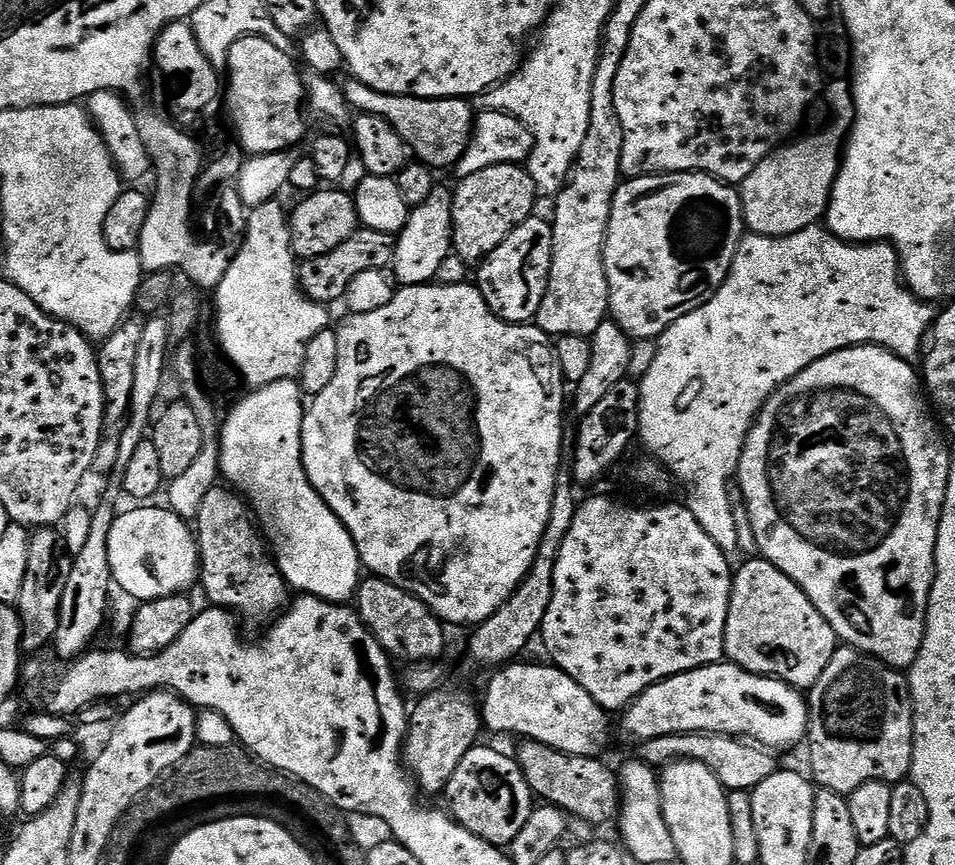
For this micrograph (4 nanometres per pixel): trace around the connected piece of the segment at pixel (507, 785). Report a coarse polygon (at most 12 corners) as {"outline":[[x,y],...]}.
{"outline":[[471,748],[442,796],[478,838],[511,845],[534,807],[515,759]]}

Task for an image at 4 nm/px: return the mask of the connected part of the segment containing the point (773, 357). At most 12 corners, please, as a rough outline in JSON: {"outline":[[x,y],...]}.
{"outline":[[745,235],[639,377],[639,443],[723,552],[778,388],[843,348],[921,359],[890,244]]}

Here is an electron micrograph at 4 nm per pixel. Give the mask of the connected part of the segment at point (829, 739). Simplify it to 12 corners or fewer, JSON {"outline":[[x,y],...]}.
{"outline":[[837,647],[807,693],[810,776],[848,797],[912,770],[899,668]]}

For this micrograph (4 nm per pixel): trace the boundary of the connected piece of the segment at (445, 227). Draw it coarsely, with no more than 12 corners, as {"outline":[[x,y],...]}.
{"outline":[[452,192],[409,211],[390,268],[427,284],[452,251]]}

